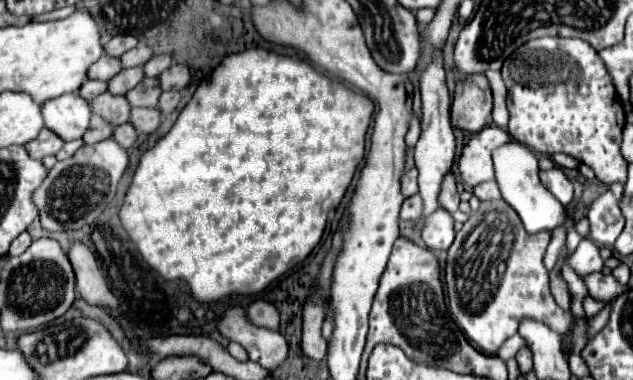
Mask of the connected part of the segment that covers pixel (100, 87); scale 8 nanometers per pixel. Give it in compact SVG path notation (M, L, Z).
M87 79L85 83L83 83L83 89L79 89L79 93L81 93L81 97L85 97L87 101L93 101L95 97L99 97L101 93L105 93L107 91L107 81L99 81L99 79Z

